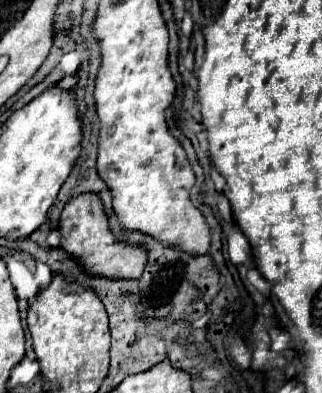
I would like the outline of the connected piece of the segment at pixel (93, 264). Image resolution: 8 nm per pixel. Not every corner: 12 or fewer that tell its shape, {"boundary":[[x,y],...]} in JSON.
{"boundary":[[99,193],[61,213],[61,247],[89,273],[141,277],[143,245],[115,241]]}

